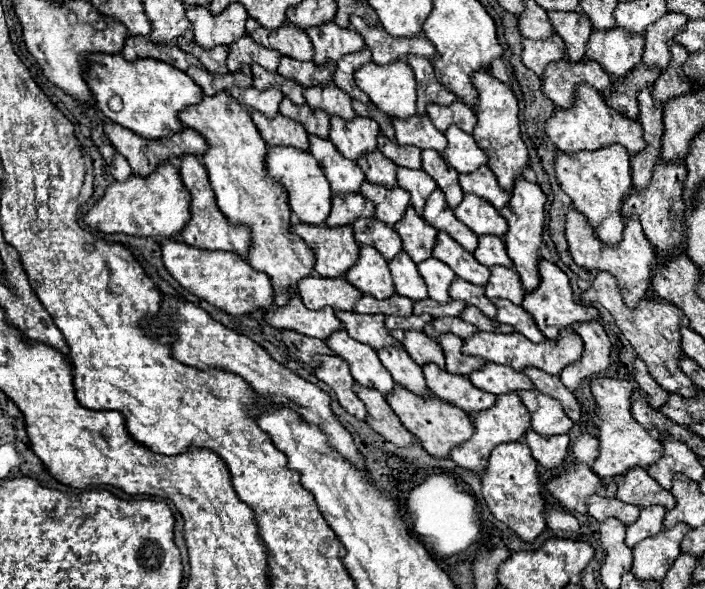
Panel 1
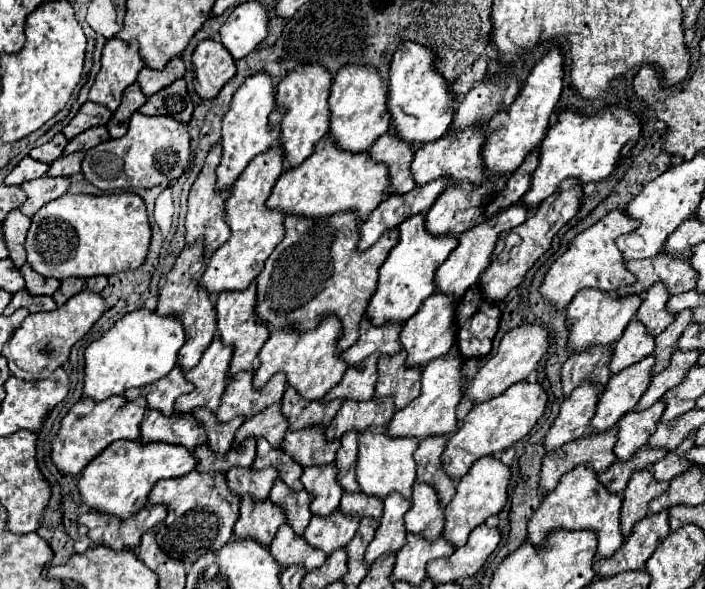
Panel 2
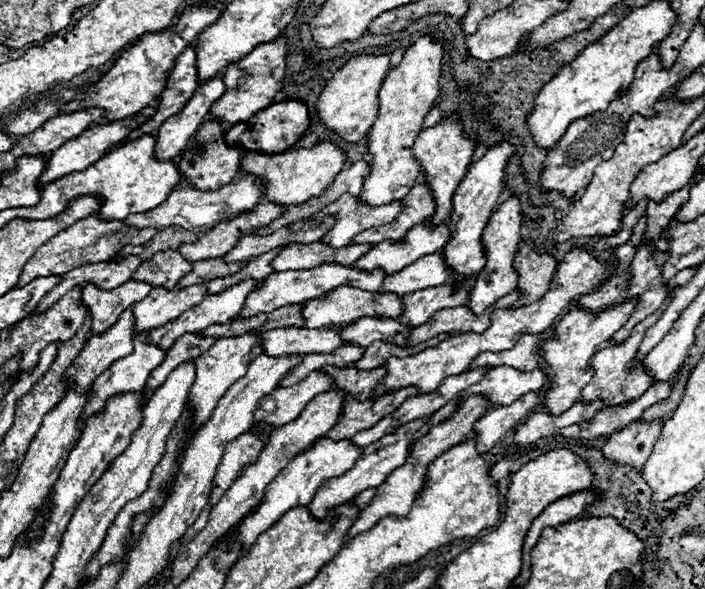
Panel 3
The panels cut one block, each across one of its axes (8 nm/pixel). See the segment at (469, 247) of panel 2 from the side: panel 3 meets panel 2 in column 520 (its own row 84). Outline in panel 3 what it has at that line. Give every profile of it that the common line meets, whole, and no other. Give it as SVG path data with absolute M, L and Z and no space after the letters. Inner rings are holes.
M222 76L214 78L214 82L206 82L206 86L200 86L182 108L182 114L174 114L174 118L168 118L158 130L156 130L156 144L154 144L154 156L158 160L170 160L180 154L180 150L186 148L186 142L198 132L200 124L210 118L208 110L210 106L224 94Z

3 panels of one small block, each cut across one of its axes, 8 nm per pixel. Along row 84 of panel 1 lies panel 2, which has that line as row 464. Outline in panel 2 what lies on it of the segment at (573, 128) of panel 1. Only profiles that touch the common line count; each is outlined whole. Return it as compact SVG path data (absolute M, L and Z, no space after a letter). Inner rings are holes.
M580 464L576 470L570 470L560 478L556 490L546 494L542 504L536 508L532 520L528 522L528 540L534 546L540 546L548 532L552 530L596 530L600 558L612 556L624 542L620 532L620 506L622 496L604 490L604 484L598 482L598 474L588 464Z

